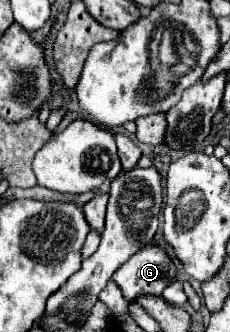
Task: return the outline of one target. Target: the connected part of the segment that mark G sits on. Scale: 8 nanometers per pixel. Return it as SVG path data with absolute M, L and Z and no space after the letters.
M148 244L138 254L134 254L130 262L116 270L112 280L122 290L122 296L128 302L134 302L138 296L162 294L162 290L174 282L174 276L176 266L166 256L166 252L154 244Z

